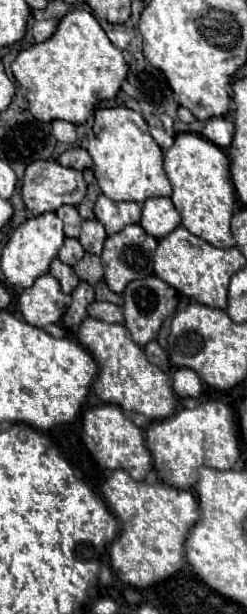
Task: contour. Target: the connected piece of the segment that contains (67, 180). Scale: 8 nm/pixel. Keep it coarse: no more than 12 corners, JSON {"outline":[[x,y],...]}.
{"outline":[[35,160],[21,196],[33,216],[77,206],[83,172]]}

